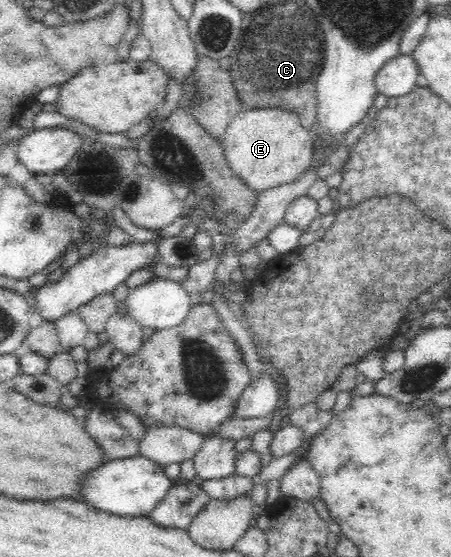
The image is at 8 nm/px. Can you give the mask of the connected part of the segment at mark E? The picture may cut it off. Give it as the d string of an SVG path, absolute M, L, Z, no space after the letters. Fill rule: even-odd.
M278 107L240 111L228 123L223 140L229 168L257 194L296 181L311 166L315 148L299 114Z

